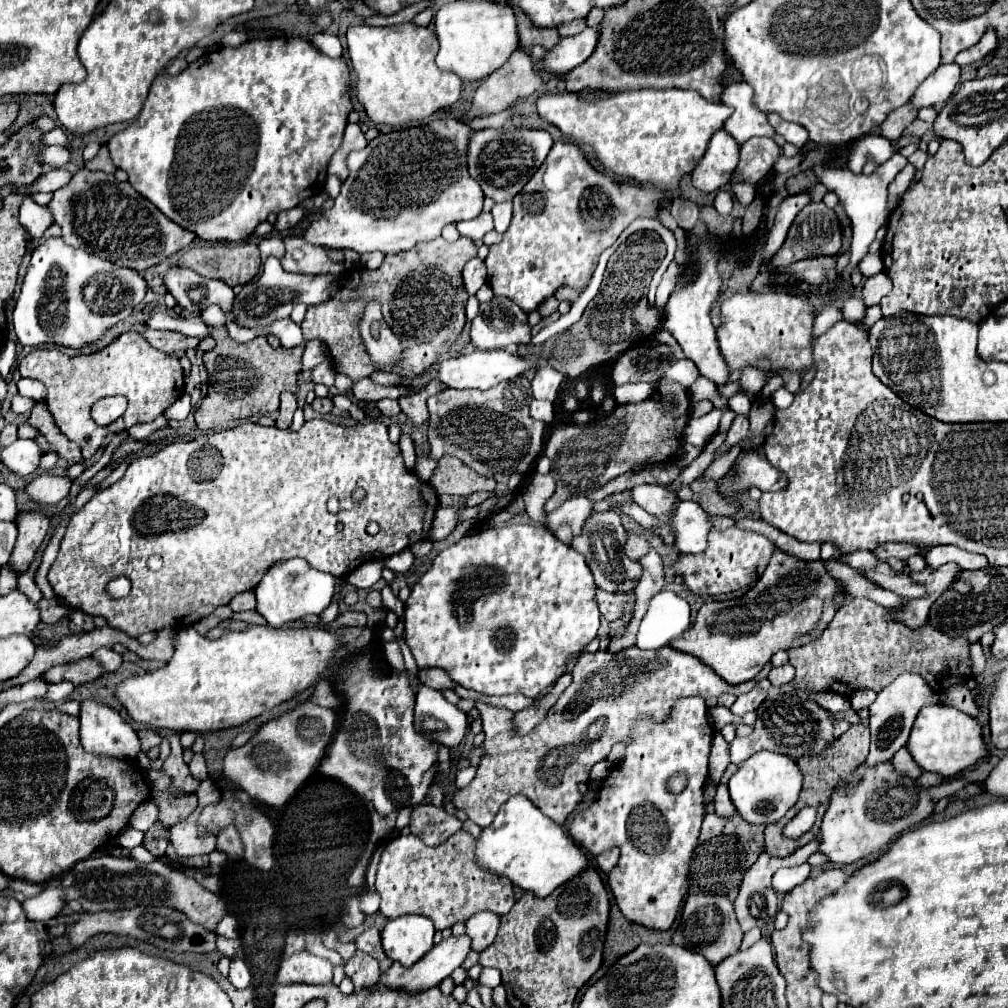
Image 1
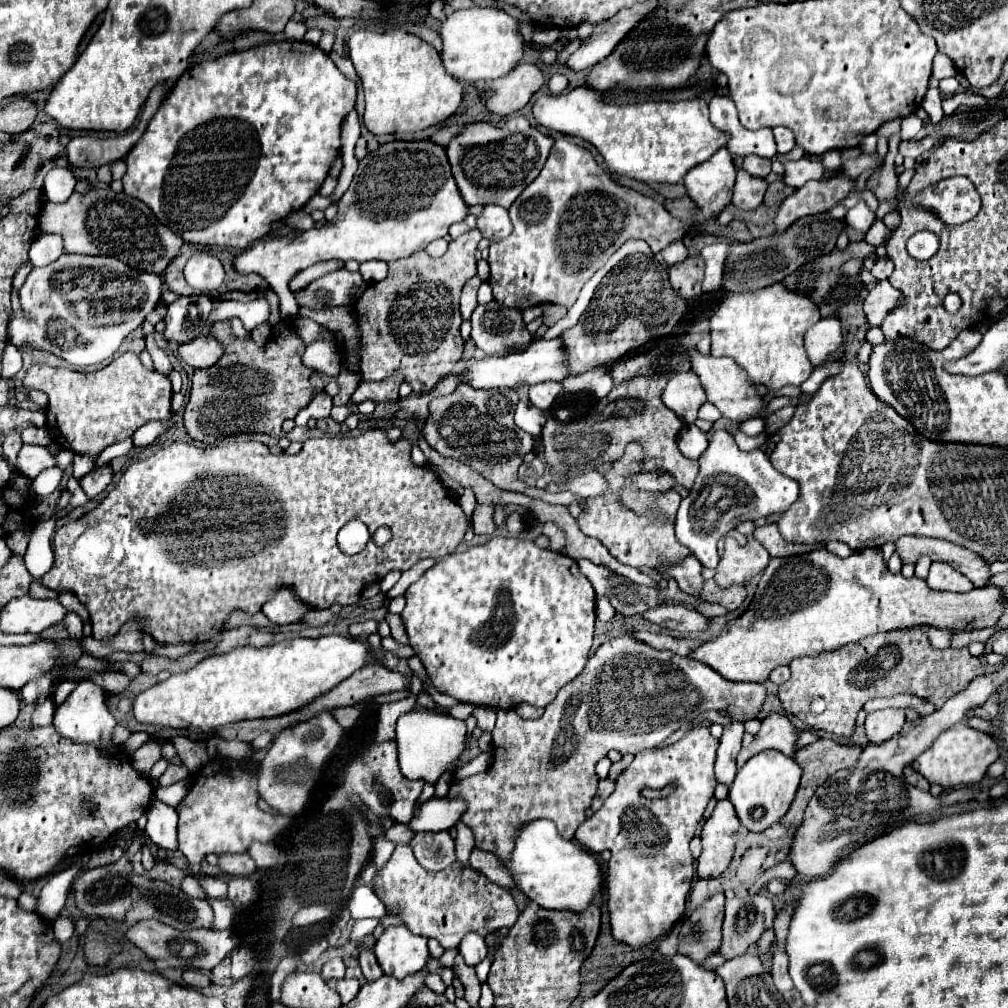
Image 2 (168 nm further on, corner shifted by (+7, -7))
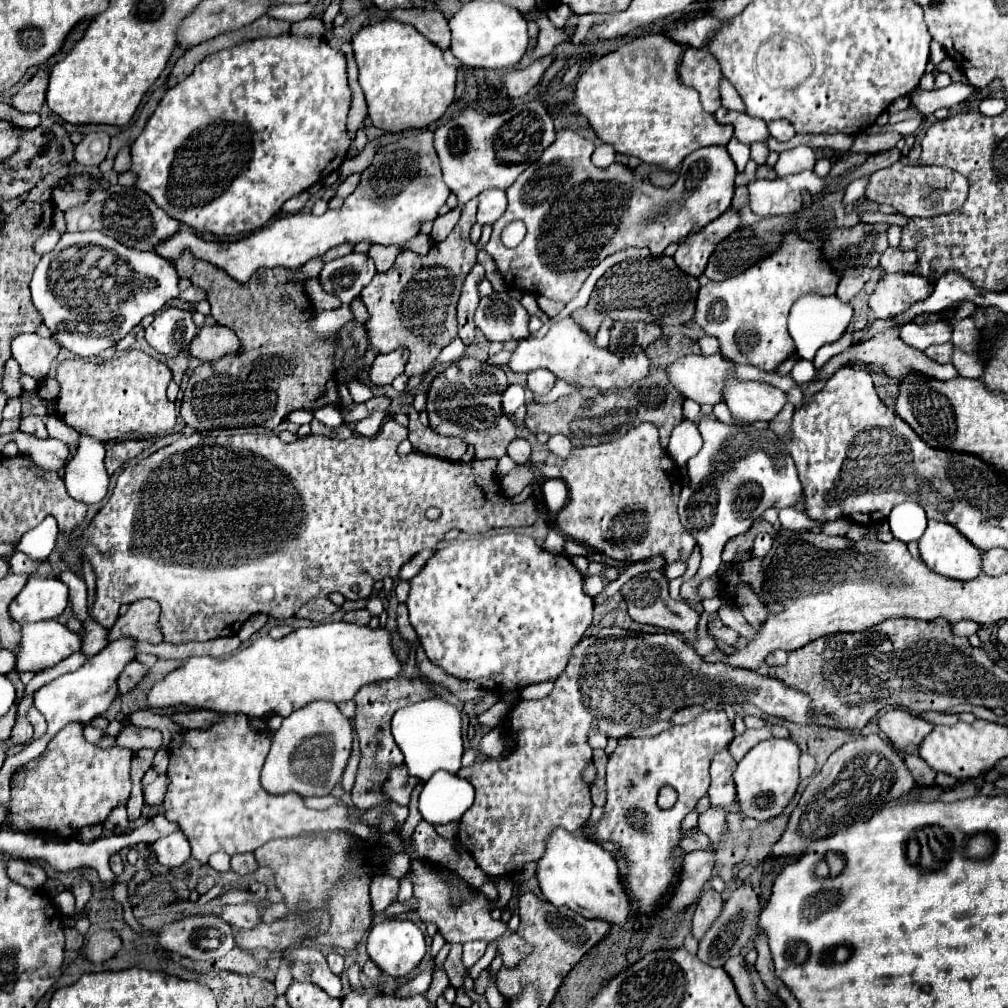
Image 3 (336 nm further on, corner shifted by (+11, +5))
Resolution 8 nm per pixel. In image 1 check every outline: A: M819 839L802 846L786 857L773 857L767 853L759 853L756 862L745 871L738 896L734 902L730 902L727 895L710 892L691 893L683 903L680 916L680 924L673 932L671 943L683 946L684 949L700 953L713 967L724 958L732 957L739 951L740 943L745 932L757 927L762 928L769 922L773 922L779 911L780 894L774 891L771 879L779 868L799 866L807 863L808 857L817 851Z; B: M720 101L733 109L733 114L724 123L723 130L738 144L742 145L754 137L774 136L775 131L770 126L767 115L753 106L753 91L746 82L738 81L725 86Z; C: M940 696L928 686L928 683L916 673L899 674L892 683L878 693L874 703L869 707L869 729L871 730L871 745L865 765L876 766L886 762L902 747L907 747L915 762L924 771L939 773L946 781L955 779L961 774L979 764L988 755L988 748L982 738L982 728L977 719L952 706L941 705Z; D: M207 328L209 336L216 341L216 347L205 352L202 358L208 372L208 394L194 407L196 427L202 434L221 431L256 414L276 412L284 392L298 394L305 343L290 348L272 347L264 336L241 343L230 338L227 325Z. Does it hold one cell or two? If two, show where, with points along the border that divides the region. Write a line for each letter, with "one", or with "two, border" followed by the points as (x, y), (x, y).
A: two, border (733, 903), (735, 918), (744, 933)
B: one
C: two, border (938, 703), (926, 705), (919, 711), (912, 724), (906, 745)
D: one

